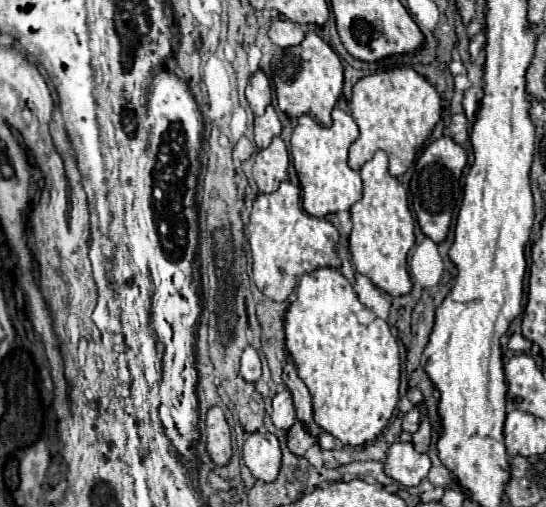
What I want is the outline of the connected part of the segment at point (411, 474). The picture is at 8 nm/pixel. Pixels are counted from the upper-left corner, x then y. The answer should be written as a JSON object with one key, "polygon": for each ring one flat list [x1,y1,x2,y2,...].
{"polygon":[[398,440,388,448,384,470,402,486,418,486,430,472,430,458,428,454,416,452,410,442]]}

